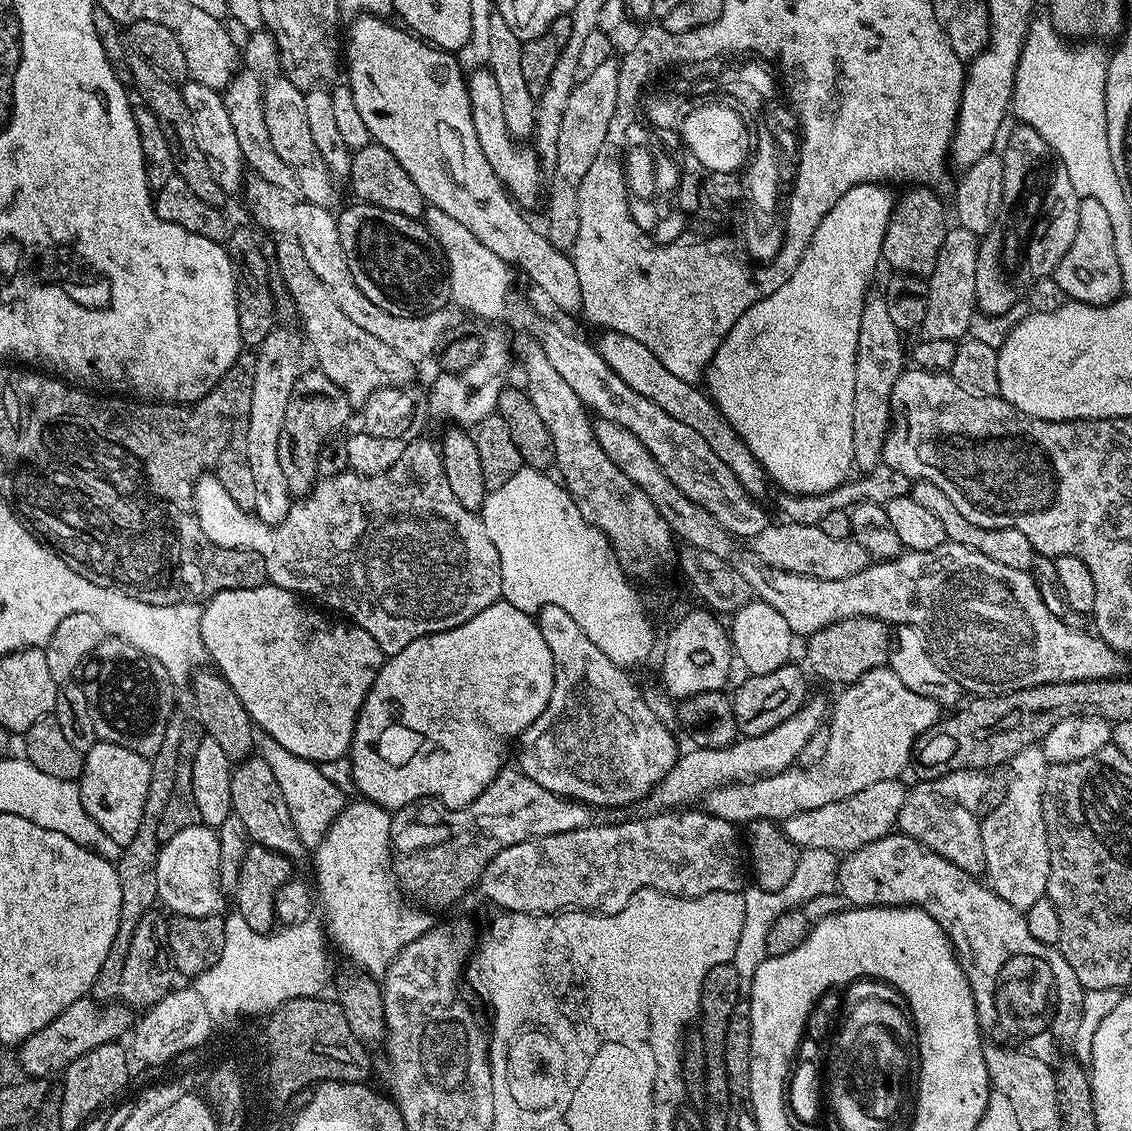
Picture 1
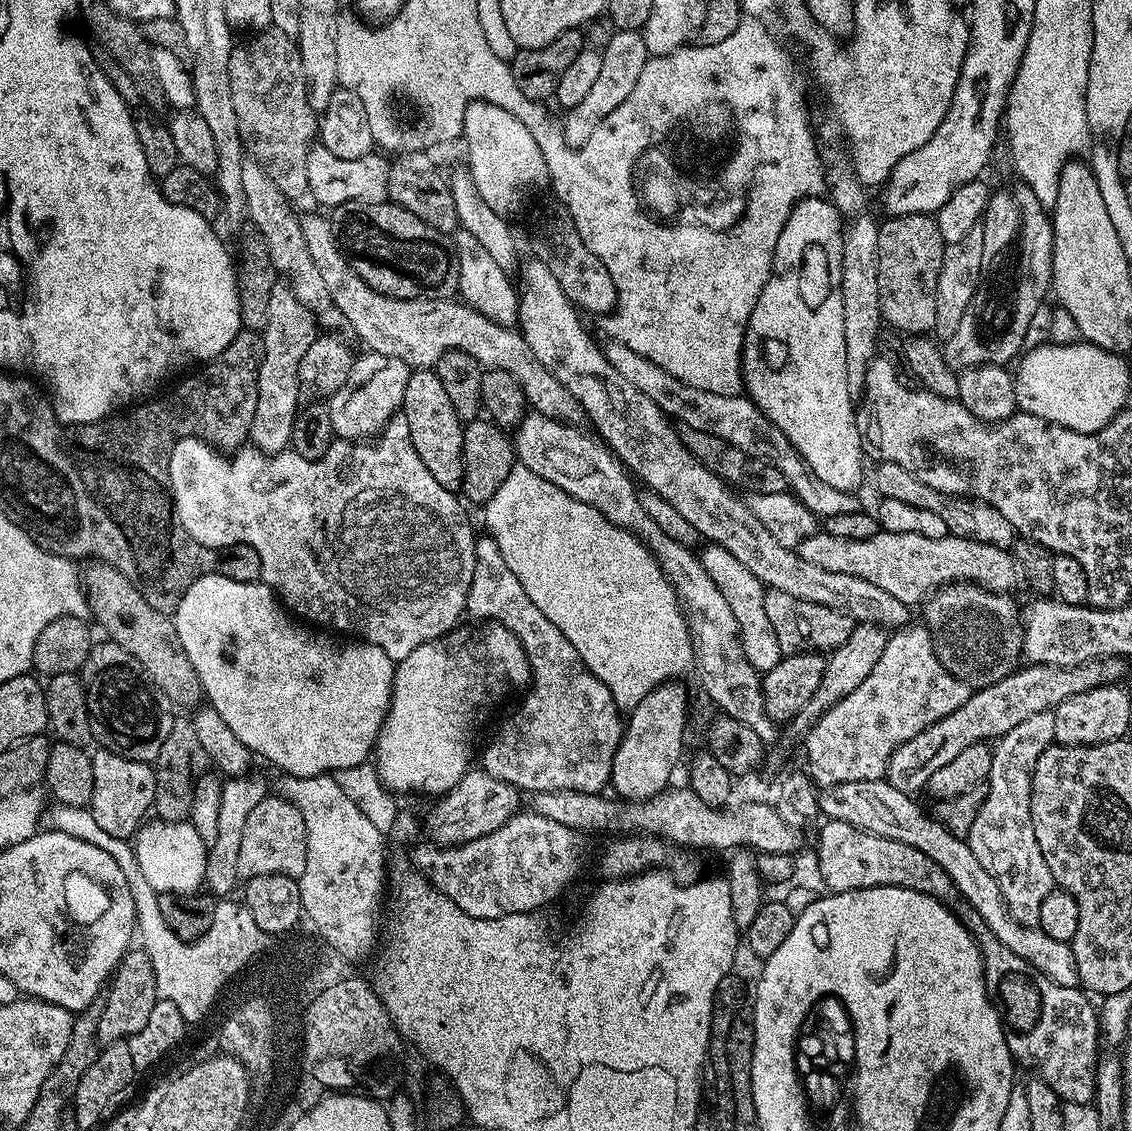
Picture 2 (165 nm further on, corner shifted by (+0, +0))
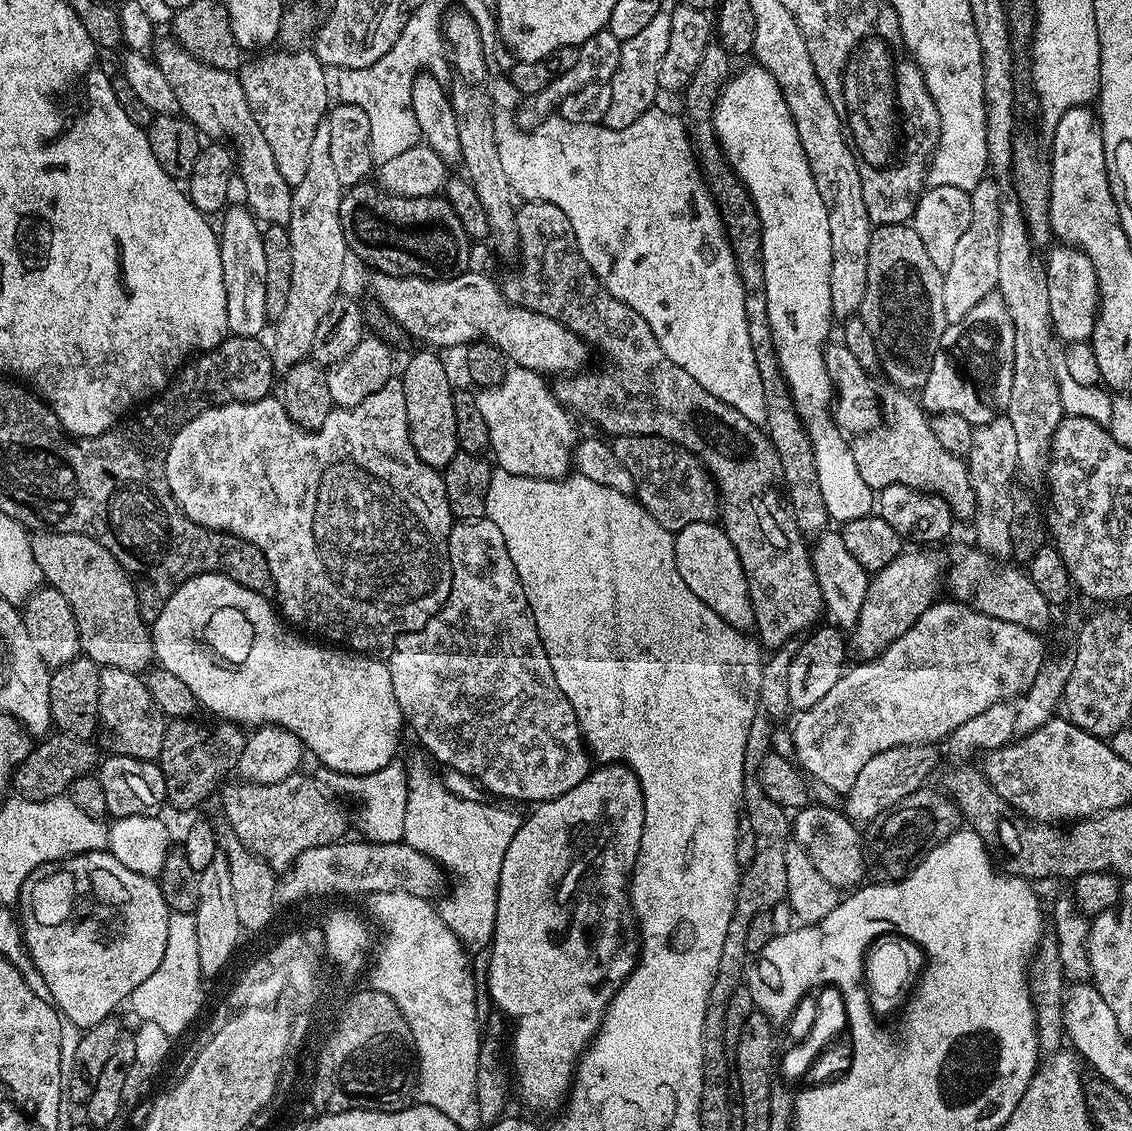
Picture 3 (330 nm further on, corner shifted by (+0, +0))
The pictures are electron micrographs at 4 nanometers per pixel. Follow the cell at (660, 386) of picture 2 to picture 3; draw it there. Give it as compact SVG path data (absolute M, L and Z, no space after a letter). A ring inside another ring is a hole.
M469 270L461 276L439 280L428 280L424 276L391 276L378 271L371 275L372 292L385 314L402 331L421 340L424 343L421 345L441 350L456 348L459 344L468 346L473 341L488 341L504 352L515 367L549 377L575 374L587 365L584 363L590 353L588 341L554 318L511 304L504 297L501 285L495 284L484 272Z

